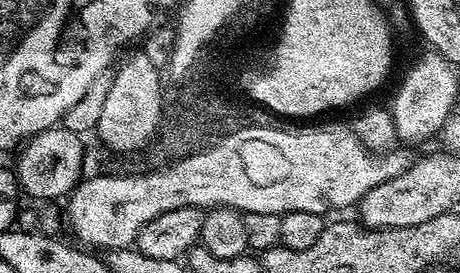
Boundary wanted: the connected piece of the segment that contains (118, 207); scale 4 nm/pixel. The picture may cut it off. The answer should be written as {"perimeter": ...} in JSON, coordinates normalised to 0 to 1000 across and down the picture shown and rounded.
{"perimeter":[[[757,451],[689,454],[683,469],[609,469],[609,462],[589,469],[522,469],[515,484],[496,484],[491,498],[483,498],[478,513],[457,527],[454,538],[439,542],[435,557],[424,557],[415,571],[402,571],[396,586],[383,590],[337,630],[270,637],[272,645],[202,645],[196,659],[193,648],[178,656],[176,670],[146,722],[146,744],[150,744],[150,835],[178,879],[170,883],[187,912],[220,916],[211,908],[228,908],[226,916],[243,916],[250,908],[283,905],[296,883],[302,842],[311,828],[320,828],[320,813],[346,799],[346,784],[370,777],[383,762],[435,762],[439,769],[459,762],[513,762],[526,784],[552,777],[554,784],[598,784],[600,791],[611,791],[624,777],[639,777],[641,769],[715,784],[722,762],[761,758],[759,766],[765,766],[789,725],[789,711],[798,711],[798,696],[824,681],[824,667],[841,667],[850,652],[876,637],[876,623],[889,615],[893,571],[872,553],[880,549],[857,549],[843,557],[839,571],[802,557],[789,535],[789,520],[780,520],[780,505],[772,505],[767,473]]]}

